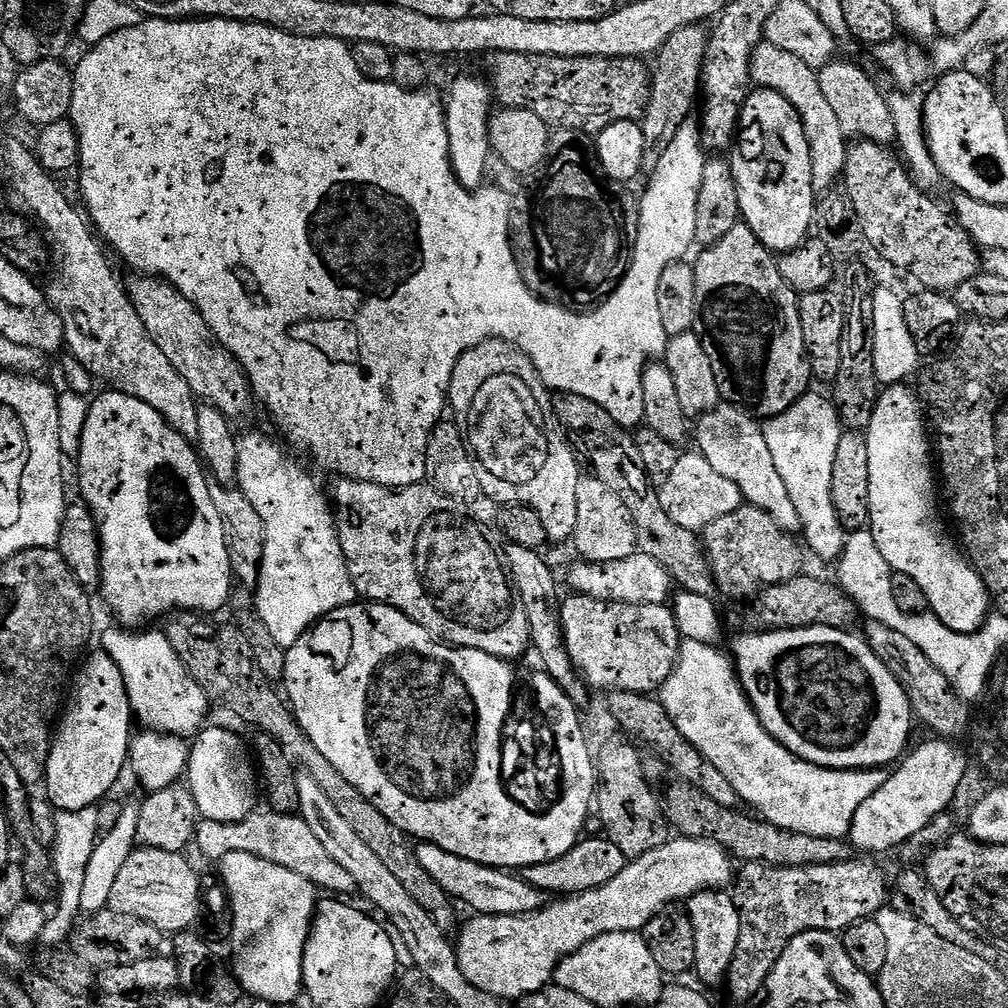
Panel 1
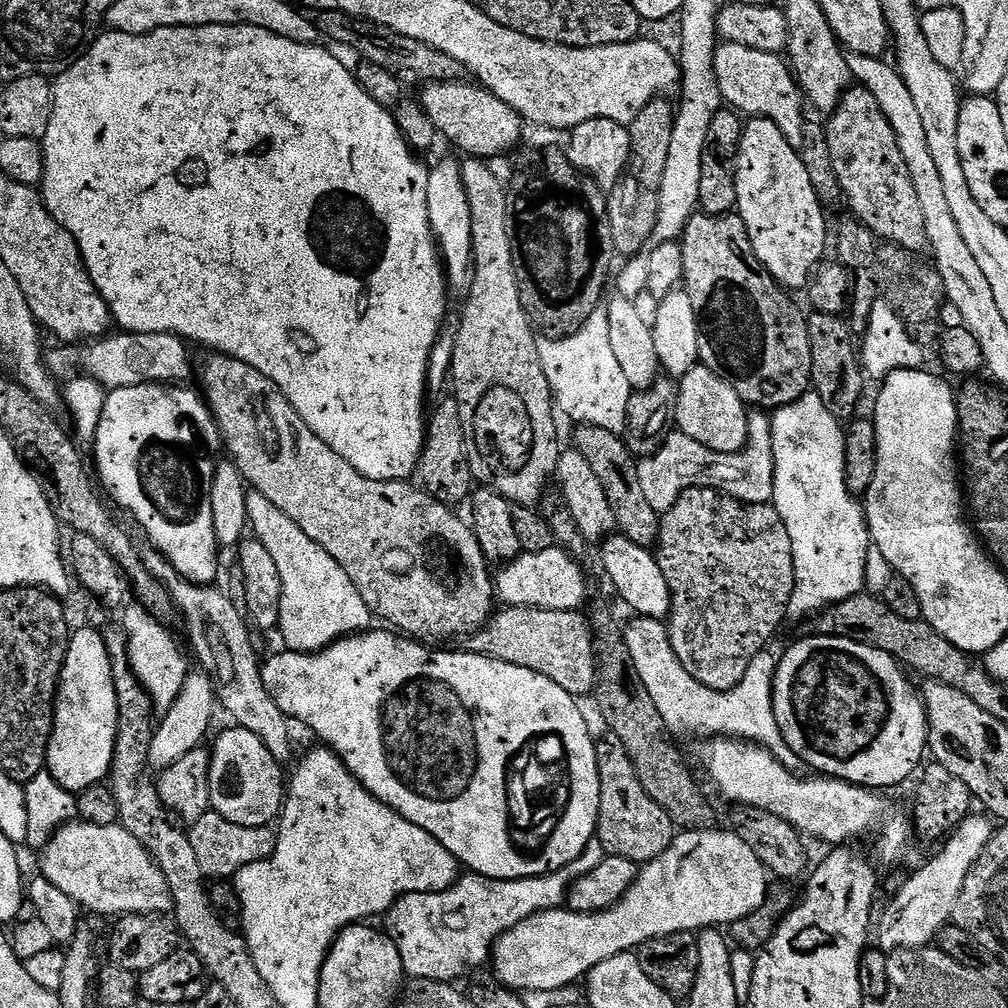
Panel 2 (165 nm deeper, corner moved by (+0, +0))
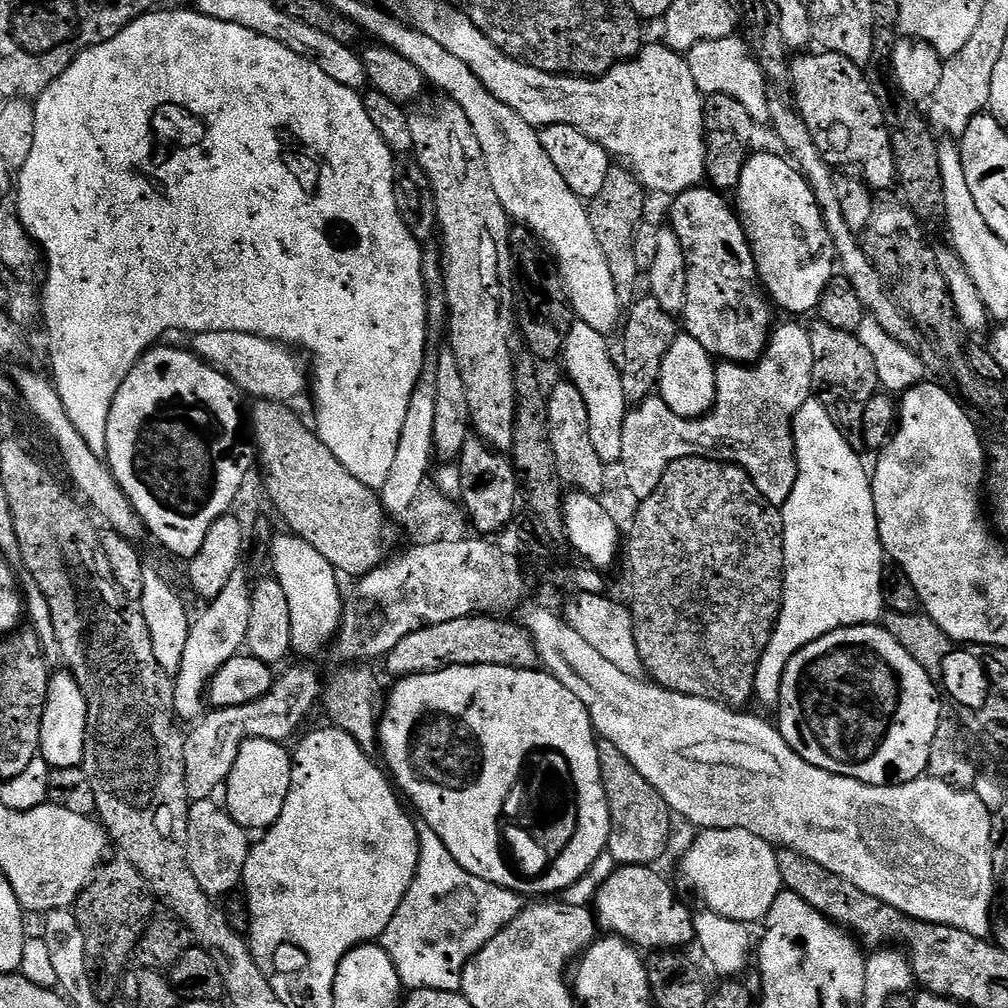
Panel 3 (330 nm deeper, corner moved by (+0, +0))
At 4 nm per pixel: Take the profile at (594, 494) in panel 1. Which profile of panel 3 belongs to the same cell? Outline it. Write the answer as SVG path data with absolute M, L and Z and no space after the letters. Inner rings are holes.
M563 383L554 385L547 393L550 446L554 446L554 462L558 466L561 481L569 489L599 497L608 480L609 469L602 462L602 458L598 458L598 450L594 450L586 402L582 402L571 383Z

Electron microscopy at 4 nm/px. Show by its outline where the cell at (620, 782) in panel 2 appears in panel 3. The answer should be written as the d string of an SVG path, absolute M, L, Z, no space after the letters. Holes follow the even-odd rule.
M597 739L598 766L602 770L606 798L612 819L612 837L608 840L608 853L618 866L659 865L659 860L668 852L672 840L672 820L674 813L668 803L634 770L634 762L626 759L626 754L614 746L614 742Z

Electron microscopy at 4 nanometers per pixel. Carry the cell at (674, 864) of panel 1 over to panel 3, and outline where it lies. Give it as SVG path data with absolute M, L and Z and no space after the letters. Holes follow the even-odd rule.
M709 828L688 848L680 864L680 880L704 900L703 907L722 918L752 926L763 921L774 898L784 888L782 874L778 874L777 849L750 830L737 828Z

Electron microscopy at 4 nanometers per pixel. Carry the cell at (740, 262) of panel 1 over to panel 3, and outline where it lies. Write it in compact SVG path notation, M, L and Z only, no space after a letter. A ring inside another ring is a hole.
M697 186L681 192L671 201L670 227L675 232L678 242L682 242L688 267L682 328L687 335L702 342L704 349L717 361L751 366L768 349L768 341L772 338L774 327L774 319L772 320L774 308L768 293L764 291L764 285L760 282L760 275L756 273L752 247L748 244L748 236L744 233L741 217L737 209L733 205L731 208L723 199L727 200L711 186Z

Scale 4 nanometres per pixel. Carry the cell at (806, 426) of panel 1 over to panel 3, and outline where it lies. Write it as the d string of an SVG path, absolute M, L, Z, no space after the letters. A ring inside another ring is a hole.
M815 398L806 401L802 410L798 410L798 414L792 419L792 433L794 434L794 446L796 447L798 478L794 482L794 490L790 490L790 498L786 498L780 514L784 523L784 600L780 608L779 620L776 621L775 632L769 640L769 645L766 646L765 653L762 654L761 661L758 662L757 674L754 677L755 701L759 701L762 707L772 708L772 710L779 709L782 678L786 674L786 666L790 662L790 658L794 658L794 654L798 654L798 650L810 646L810 642L818 642L818 638L822 638L839 628L853 628L859 624L879 625L886 615L884 606L884 573L886 571L884 560L886 564L886 553L878 534L878 518L874 510L872 478L869 469L864 469L864 464L860 461L861 453L850 446L850 442L844 437L842 430L838 430L834 418L830 418L830 410L826 410L826 406L822 406L822 402Z

